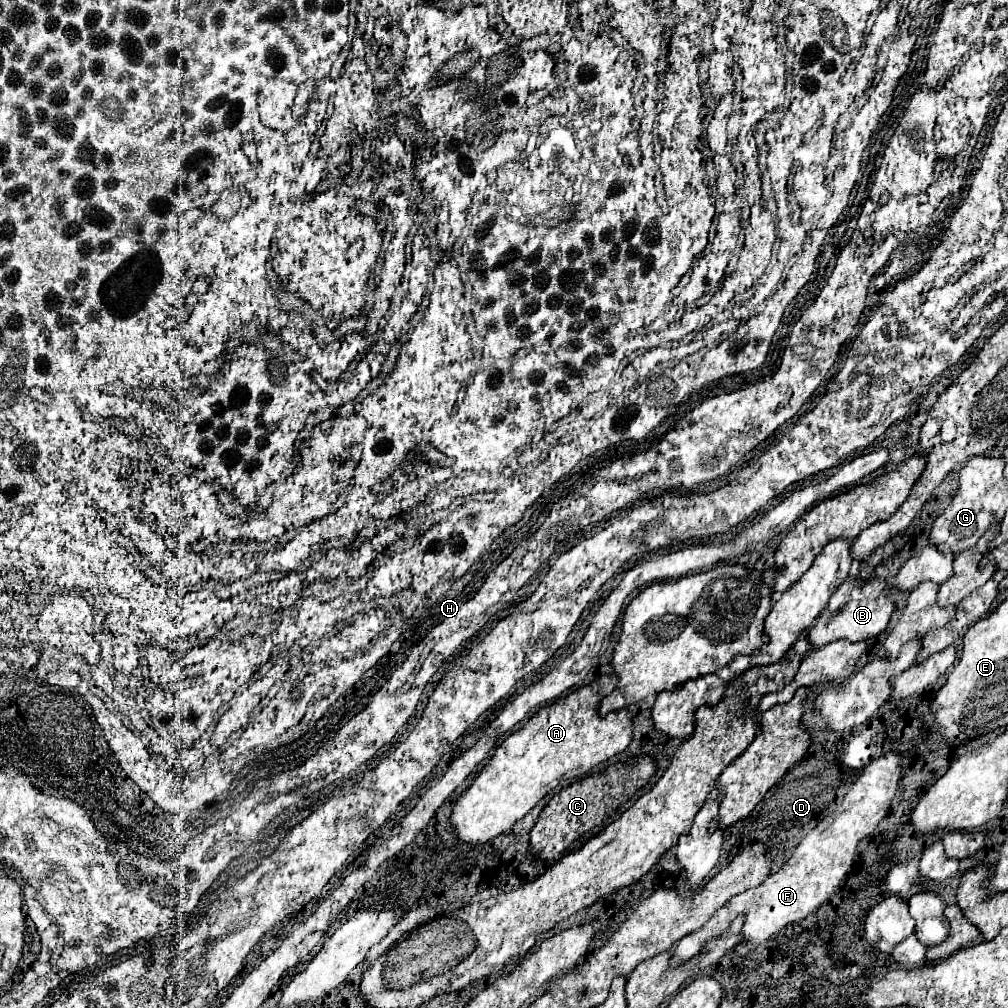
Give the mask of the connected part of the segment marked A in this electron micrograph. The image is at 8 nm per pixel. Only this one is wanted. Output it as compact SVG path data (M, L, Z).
M605 675L599 681L593 681L591 685L585 685L573 693L569 693L563 699L557 699L555 703L543 707L539 713L535 713L519 731L511 733L497 749L495 755L489 759L489 763L477 773L477 777L473 779L473 783L457 797L453 809L451 809L451 817L449 817L449 825L455 833L455 839L461 843L469 843L469 845L481 845L491 841L493 837L509 831L515 821L519 821L523 815L527 815L535 803L549 793L551 789L555 789L559 783L567 781L567 779L575 779L585 775L591 767L595 767L597 763L607 761L609 757L623 753L627 749L627 745L631 743L631 717L625 709L609 713L605 717L597 715L597 705L603 699L603 695L607 695L609 691L613 691L617 679L613 675Z

